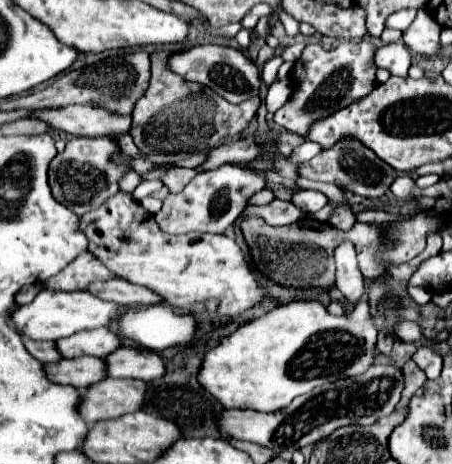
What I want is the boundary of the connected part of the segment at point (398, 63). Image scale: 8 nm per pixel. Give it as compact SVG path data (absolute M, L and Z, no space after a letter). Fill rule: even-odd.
M394 42L388 46L378 48L376 52L376 66L384 68L388 72L392 72L392 76L400 76L406 78L408 76L408 68L410 68L410 52L402 42Z

